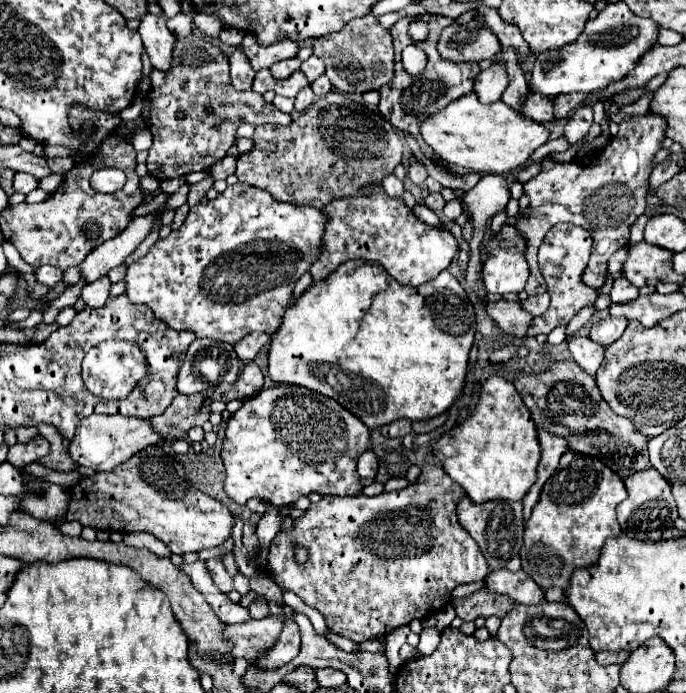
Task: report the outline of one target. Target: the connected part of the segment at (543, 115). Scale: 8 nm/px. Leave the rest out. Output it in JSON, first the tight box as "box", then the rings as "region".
{"box":[525,96,553,122],"region":[[[527,96],[525,100],[525,116],[535,122],[551,122],[553,114],[553,98],[549,96]]]}

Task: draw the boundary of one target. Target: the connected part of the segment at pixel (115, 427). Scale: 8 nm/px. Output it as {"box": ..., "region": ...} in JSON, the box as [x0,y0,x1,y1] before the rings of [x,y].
{"box":[69,414,163,472],"region":[[[91,414],[79,422],[75,438],[69,446],[69,454],[79,466],[87,466],[101,472],[101,470],[113,470],[115,466],[129,460],[133,454],[145,450],[147,446],[159,444],[161,440],[163,436],[151,426],[149,420],[135,416],[121,416],[121,414],[115,416]]]}

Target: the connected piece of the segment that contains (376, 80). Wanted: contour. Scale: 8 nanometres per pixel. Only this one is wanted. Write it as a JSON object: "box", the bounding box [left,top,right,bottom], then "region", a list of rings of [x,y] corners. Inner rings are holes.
{"box":[313,14,395,94],"region":[[[373,14],[351,20],[345,28],[333,36],[317,38],[313,44],[315,56],[319,56],[327,70],[327,78],[331,84],[345,94],[363,94],[369,90],[379,90],[383,84],[389,84],[395,74],[395,52],[393,38],[387,28],[383,28]]]}

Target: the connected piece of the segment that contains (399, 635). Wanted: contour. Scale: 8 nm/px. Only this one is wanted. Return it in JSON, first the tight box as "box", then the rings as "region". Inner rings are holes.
{"box":[385,626,409,676],"region":[[[401,626],[385,638],[385,656],[389,662],[389,674],[393,674],[393,676],[399,672],[399,668],[403,664],[399,658],[399,648],[405,644],[407,634],[409,634],[409,626]]]}

